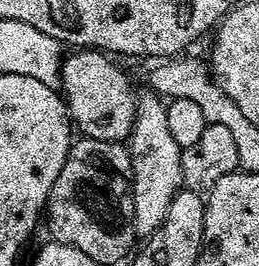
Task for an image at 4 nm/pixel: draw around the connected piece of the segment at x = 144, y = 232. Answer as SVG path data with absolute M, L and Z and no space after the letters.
M149 88L139 89L136 94L138 107L134 110L134 127L128 139L130 152L130 173L134 191L134 232L145 240L160 228L168 214L168 204L183 189L182 151L183 147L172 140L168 128L166 102Z

